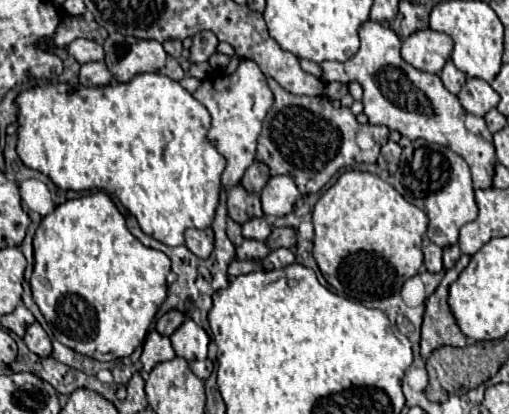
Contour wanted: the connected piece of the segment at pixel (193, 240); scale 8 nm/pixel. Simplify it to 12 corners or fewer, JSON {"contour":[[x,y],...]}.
{"contour":[[186,230],[186,248],[198,258],[214,250],[214,232]]}

